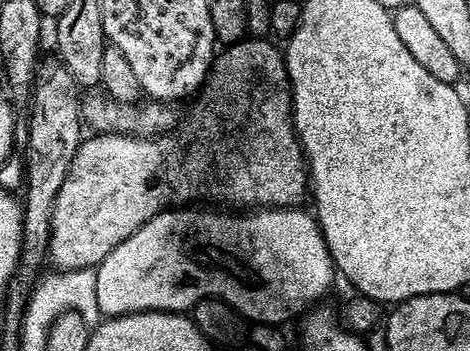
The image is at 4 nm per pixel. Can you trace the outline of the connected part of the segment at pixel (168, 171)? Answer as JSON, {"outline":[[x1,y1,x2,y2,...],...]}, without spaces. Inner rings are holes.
{"outline":[[243,38,227,47,226,52,219,51,216,59,210,66,210,74,206,78,206,83,202,85,200,91,197,93,194,105,190,108,190,113,187,116,181,117,180,123,171,128,169,132,164,132,160,136,122,136,119,132,103,132,101,134,90,134,81,141,78,149,75,152,75,157,72,158,71,165,68,166,67,176,64,178,63,185,60,186,59,193,56,194,54,209,51,212,50,222,50,245,48,247,48,260,55,269,69,270,72,268,94,268,100,261,109,254,112,250,116,250,116,246,120,246,120,242,124,242,124,238,128,238,128,234,136,234,136,230,140,230,140,226,144,226,144,222,148,222,148,218,152,218,156,214,168,208,177,208,179,206,190,206,195,202,202,202,198,200,223,200,223,205,237,206,242,210,254,210,260,208,293,208,303,203,302,199,307,199,308,196,308,165,306,163,306,154,302,151,302,143,298,141,298,134,294,130,294,98,290,95,290,79,288,78,288,70,286,69,286,57,281,51,278,52,269,44,269,39,266,38]]}

